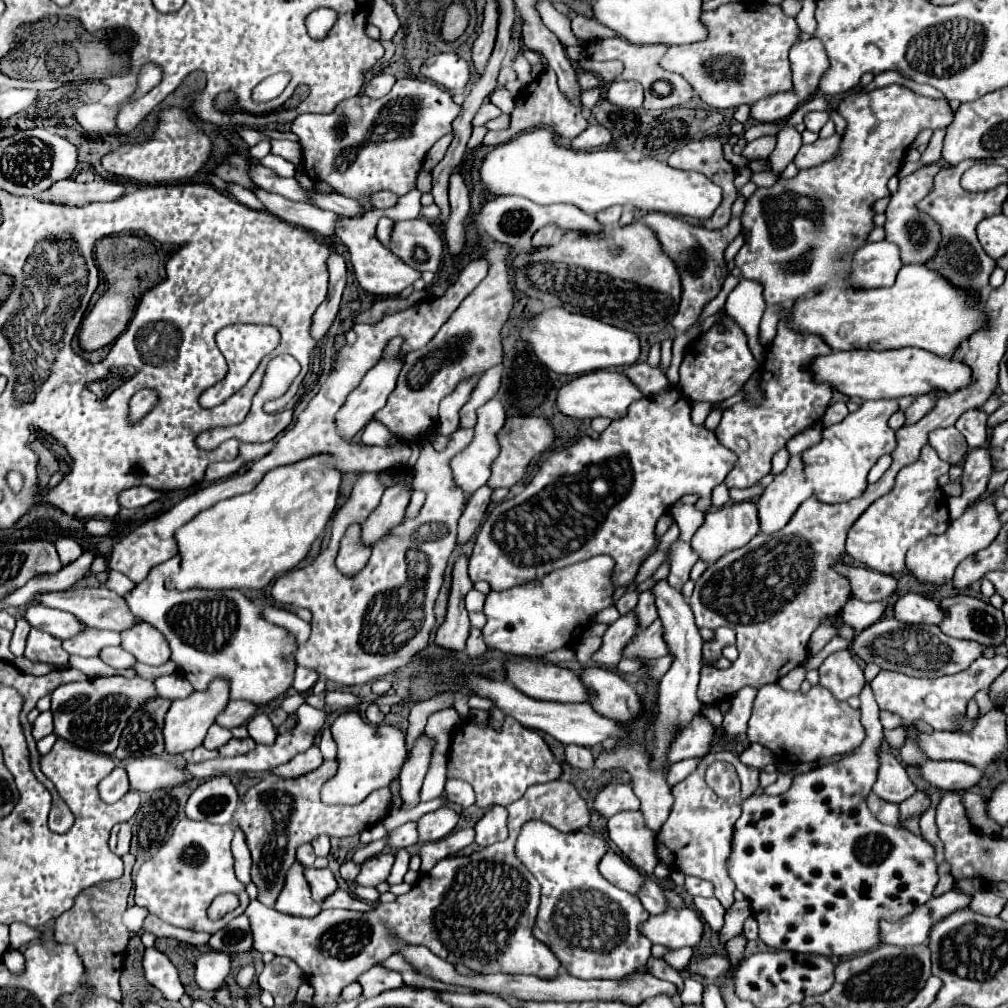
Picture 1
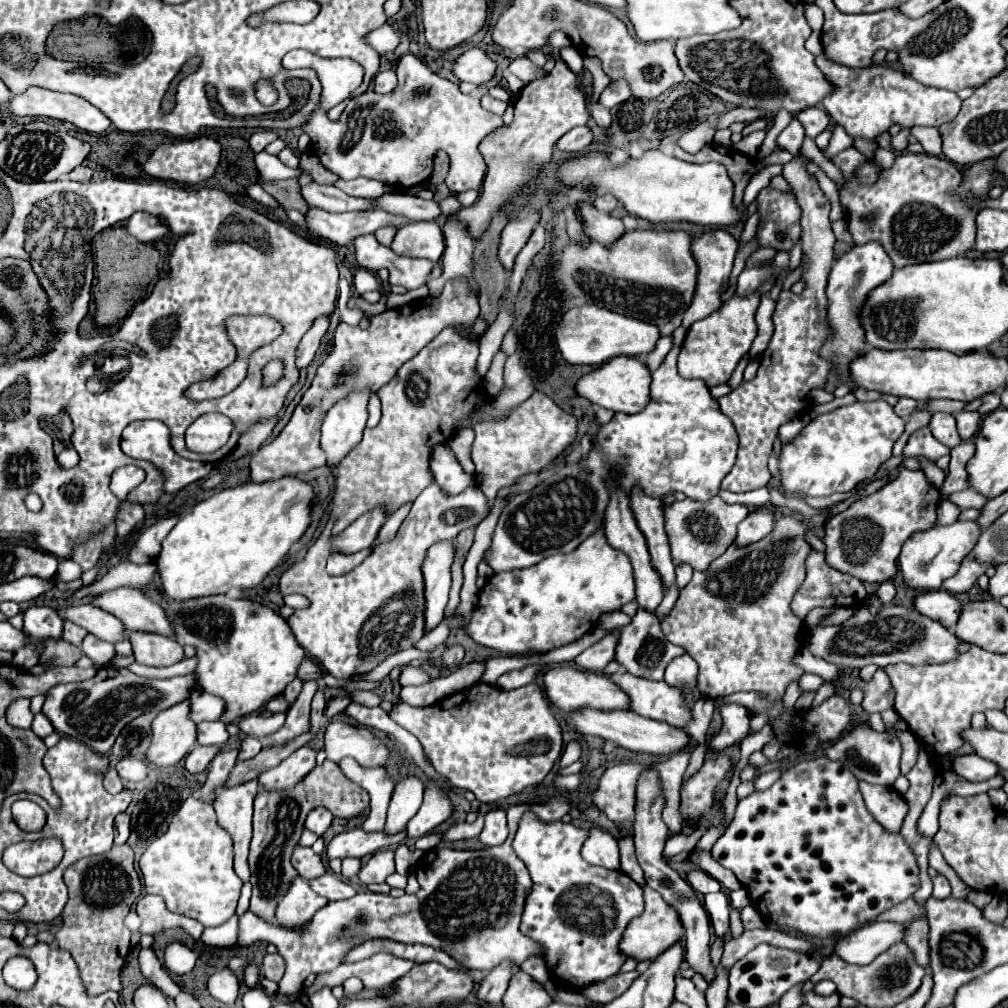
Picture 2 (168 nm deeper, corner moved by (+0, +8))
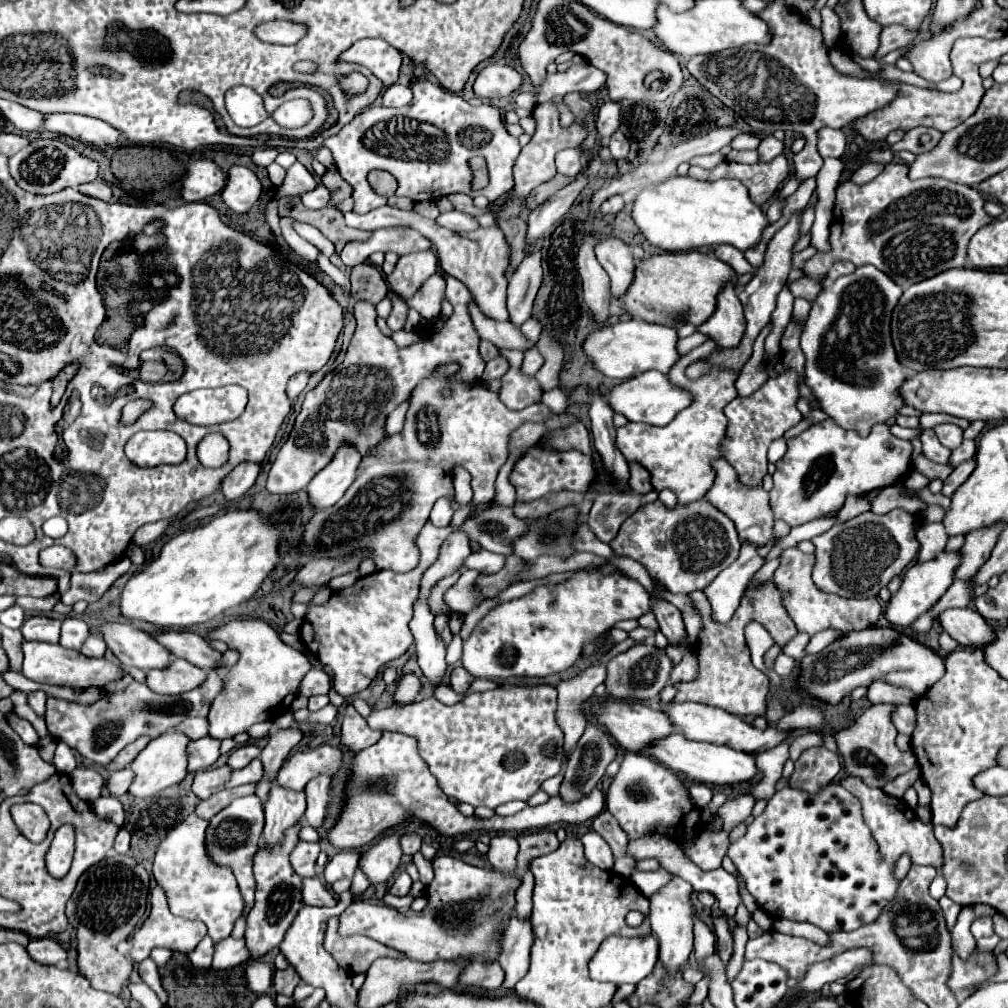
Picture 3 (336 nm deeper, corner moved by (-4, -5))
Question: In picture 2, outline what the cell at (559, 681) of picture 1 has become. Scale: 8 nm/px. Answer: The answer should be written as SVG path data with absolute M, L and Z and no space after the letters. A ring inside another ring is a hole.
M557 664L553 668L547 668L541 674L541 682L543 682L543 690L549 698L549 702L557 708L561 708L563 712L571 712L583 706L591 706L597 710L627 710L629 708L629 698L625 692L621 692L605 674L597 674L591 670L581 670L575 666L565 666L565 664Z

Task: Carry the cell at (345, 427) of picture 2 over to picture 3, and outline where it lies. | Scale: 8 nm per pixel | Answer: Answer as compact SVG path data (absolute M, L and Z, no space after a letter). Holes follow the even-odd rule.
M341 445L333 461L325 469L321 469L307 485L311 507L315 507L317 511L333 507L333 503L339 501L347 487L353 483L359 463L361 455L355 451L355 447Z

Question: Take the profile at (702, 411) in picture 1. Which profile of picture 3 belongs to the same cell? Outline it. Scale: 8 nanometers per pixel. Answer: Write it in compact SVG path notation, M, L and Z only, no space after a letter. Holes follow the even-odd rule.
M770 322L762 329L761 333L757 335L757 339L755 339L755 347L753 347L751 361L747 361L747 363L743 365L743 373L741 373L741 377L737 379L737 391L739 391L739 397L751 395L751 393L753 393L755 389L759 389L759 387L765 383L765 379L769 377L767 371L761 369L761 361L763 361L763 355L765 355L763 343L765 343L765 339L771 329L772 323Z

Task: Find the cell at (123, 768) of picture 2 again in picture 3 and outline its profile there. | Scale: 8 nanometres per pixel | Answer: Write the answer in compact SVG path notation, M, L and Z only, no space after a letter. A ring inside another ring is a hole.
M123 769L123 771L111 773L109 779L107 779L107 783L105 783L105 787L107 787L107 791L109 791L111 795L121 797L121 795L125 795L125 791L129 789L131 781L133 781L133 771L131 771L131 769Z

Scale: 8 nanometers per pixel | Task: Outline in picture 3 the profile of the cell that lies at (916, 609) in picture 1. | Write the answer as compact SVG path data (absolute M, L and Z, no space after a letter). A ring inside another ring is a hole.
M947 609L941 613L943 629L965 647L981 647L995 639L995 629L975 609Z

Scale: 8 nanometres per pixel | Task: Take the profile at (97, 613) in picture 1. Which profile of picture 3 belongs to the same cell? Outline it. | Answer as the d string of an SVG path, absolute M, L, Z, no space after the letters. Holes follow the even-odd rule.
M167 631L155 635L159 643L163 643L175 657L181 657L201 669L219 669L221 653L215 651L209 641L191 631Z

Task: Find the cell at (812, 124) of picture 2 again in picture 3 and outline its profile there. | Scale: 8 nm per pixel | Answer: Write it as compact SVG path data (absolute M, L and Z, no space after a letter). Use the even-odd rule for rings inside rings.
M825 127L823 131L819 131L819 153L821 157L843 157L847 147L847 139L843 135L843 131L839 129L829 129Z

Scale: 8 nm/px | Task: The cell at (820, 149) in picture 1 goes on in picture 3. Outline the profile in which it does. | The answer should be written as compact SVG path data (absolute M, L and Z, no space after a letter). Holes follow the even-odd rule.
M903 163L885 165L881 175L865 185L855 185L851 179L841 183L841 187L847 185L849 189L836 189L831 249L813 255L803 265L803 273L809 279L819 281L833 263L851 261L855 267L875 265L905 289L951 267L965 267L969 239L993 221L985 213L983 197L977 189L935 177L911 181Z

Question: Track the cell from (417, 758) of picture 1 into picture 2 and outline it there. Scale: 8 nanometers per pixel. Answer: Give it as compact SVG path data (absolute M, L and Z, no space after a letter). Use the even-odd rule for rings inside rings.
M405 776L393 792L391 804L389 804L389 812L387 812L387 824L385 824L385 832L387 834L395 834L399 830L403 830L409 822L411 816L415 816L415 812L419 810L423 800L423 780L421 776Z

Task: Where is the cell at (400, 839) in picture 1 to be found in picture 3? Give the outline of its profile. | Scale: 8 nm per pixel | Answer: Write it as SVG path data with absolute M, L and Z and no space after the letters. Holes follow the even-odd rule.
M341 851L337 853L325 867L325 881L331 885L339 879L351 879L353 869L357 867L357 851Z

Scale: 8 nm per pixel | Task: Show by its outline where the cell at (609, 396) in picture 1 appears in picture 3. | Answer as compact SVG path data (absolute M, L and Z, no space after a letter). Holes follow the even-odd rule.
M645 371L643 375L637 375L617 387L613 387L613 391L609 393L607 399L613 407L613 411L623 413L629 421L641 421L641 423L663 427L663 425L671 423L679 411L683 411L687 405L691 405L693 395L687 389L673 385L665 373Z

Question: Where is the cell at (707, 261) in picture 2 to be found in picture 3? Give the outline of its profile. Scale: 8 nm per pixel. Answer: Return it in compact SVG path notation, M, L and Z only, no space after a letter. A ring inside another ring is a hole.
M727 285L719 297L717 297L717 311L713 317L699 325L699 331L709 335L713 341L729 347L739 347L739 339L745 331L745 319L743 319L743 305L731 285Z

